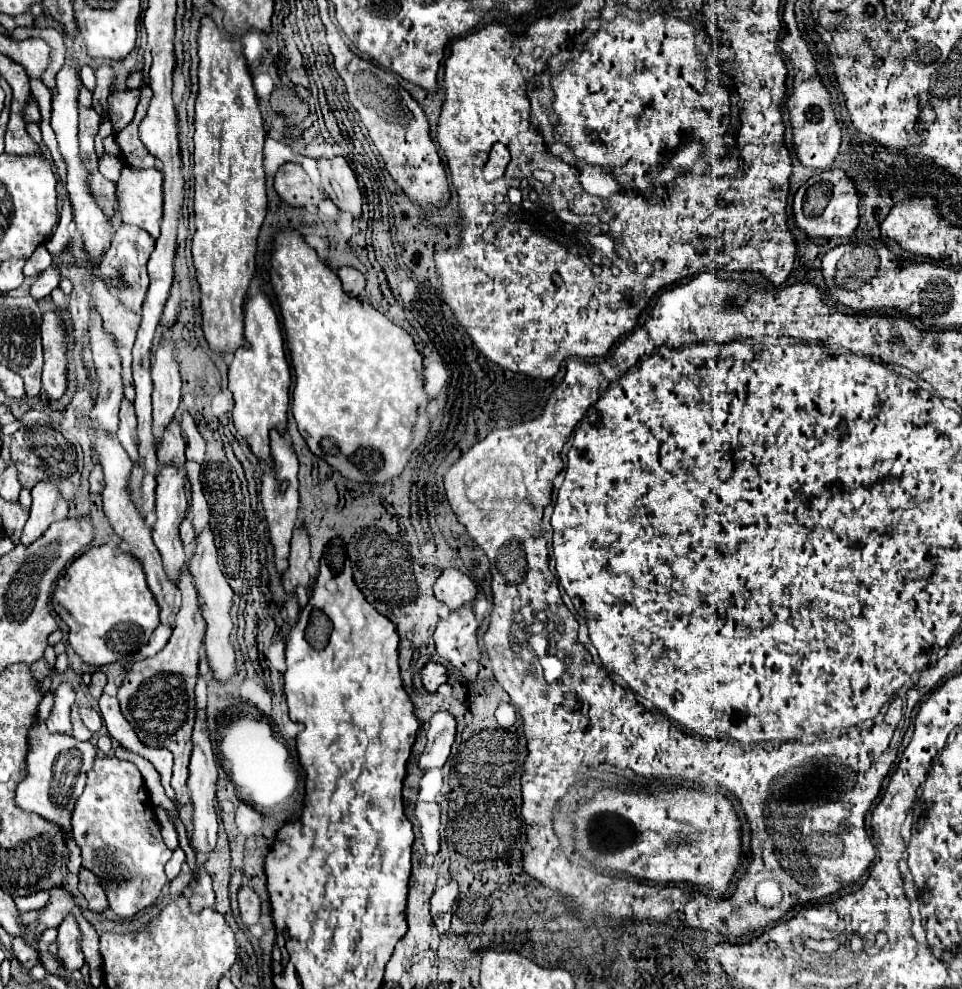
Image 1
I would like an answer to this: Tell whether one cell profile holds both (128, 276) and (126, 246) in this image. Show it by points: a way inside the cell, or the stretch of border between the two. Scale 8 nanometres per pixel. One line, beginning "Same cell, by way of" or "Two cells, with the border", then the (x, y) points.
Same cell, by way of (129, 261)

